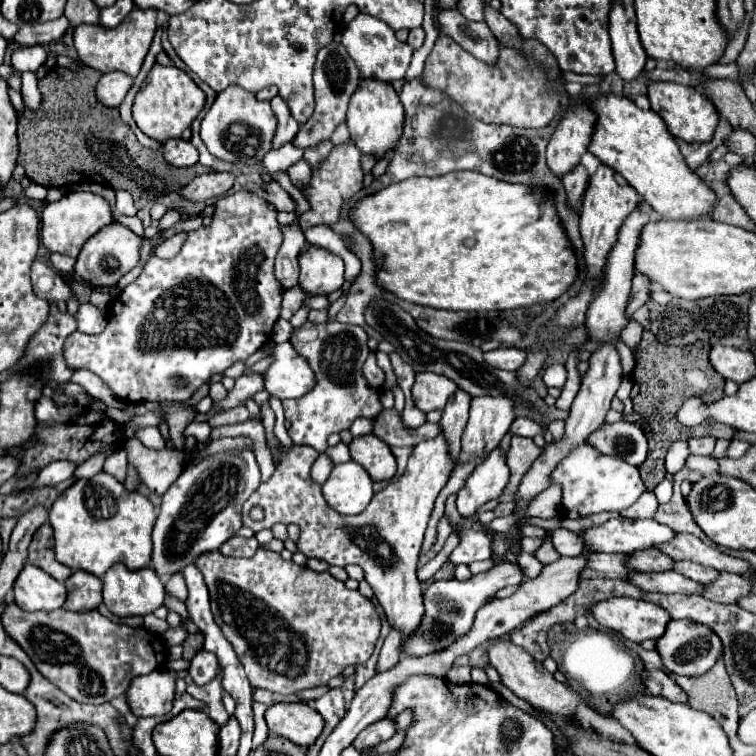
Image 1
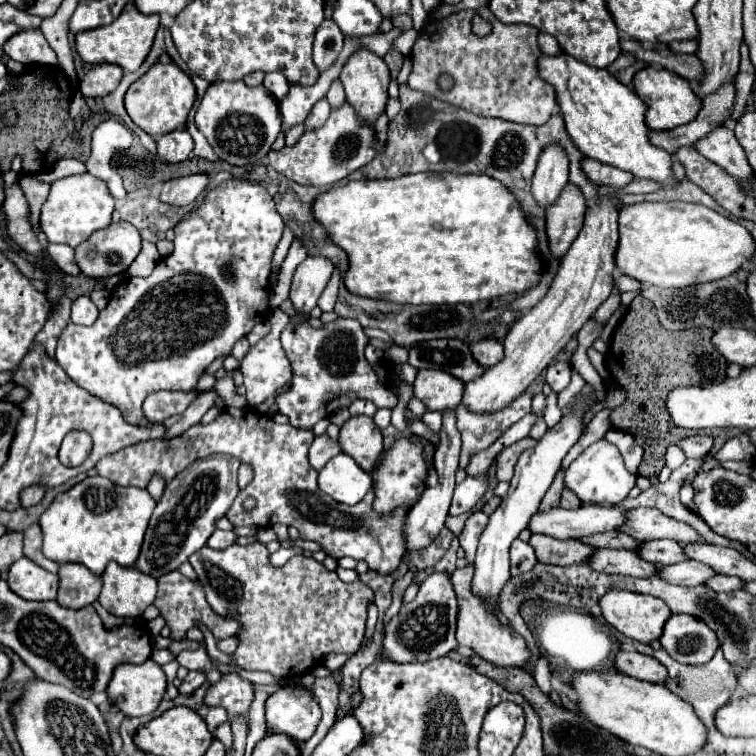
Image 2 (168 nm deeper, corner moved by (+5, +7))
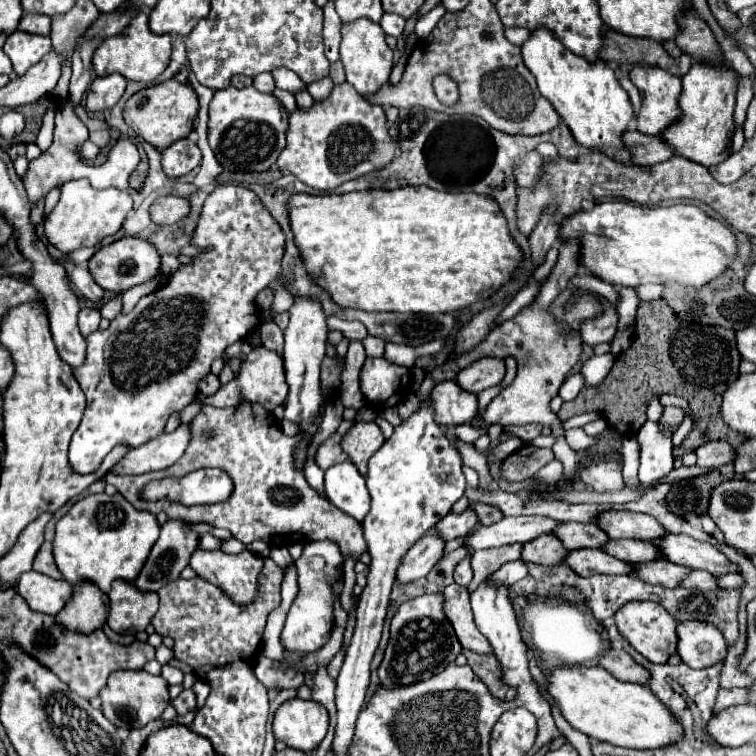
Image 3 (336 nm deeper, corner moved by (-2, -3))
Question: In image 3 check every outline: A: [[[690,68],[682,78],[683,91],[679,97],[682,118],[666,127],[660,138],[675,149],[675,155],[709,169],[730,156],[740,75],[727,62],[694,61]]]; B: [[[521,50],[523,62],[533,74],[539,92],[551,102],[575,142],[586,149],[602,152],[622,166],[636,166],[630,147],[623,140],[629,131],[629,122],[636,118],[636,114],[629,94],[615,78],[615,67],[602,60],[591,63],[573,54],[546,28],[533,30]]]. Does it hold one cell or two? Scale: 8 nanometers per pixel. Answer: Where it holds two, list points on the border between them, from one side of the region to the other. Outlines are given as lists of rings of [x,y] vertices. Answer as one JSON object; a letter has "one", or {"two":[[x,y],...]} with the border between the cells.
{"A":"one","B":"one"}

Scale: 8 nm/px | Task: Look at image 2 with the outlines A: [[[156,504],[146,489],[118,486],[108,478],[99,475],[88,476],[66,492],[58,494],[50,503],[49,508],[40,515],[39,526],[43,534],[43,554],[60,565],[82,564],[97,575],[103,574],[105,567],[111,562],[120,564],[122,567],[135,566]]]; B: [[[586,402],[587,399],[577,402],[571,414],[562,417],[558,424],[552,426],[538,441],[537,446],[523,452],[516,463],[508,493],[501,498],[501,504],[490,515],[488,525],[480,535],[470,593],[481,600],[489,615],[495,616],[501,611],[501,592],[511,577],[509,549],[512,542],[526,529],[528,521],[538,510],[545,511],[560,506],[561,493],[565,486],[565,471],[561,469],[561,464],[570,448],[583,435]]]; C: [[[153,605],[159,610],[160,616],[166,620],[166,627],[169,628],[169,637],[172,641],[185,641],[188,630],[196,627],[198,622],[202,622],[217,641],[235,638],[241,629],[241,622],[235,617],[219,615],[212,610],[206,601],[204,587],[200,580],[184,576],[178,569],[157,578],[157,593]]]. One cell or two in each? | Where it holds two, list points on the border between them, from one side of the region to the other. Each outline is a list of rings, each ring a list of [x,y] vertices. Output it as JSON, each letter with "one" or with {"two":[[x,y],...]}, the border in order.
{"A":"one","B":{"two":[[561,469],[553,477],[541,498],[538,506],[539,509]]},"C":"one"}

